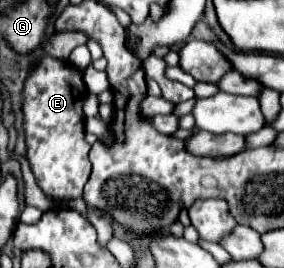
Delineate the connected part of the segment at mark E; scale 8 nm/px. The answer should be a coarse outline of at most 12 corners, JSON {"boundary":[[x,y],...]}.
{"boundary":[[45,55],[23,89],[43,193],[81,197],[91,173],[85,83]]}

